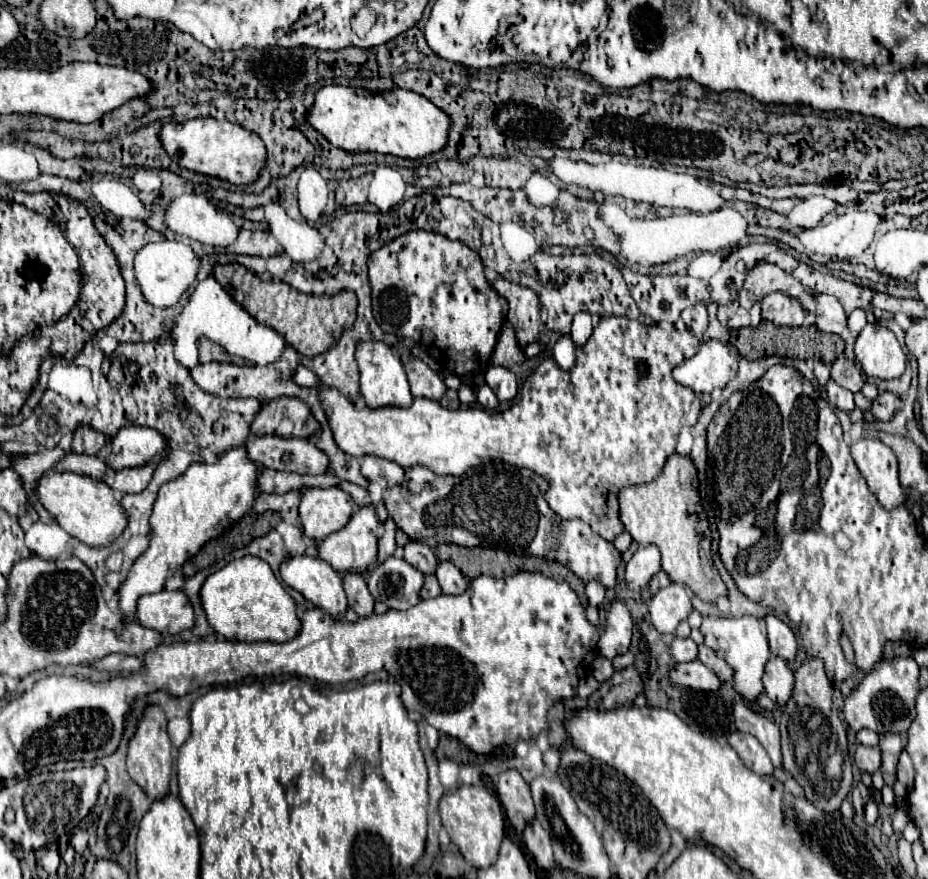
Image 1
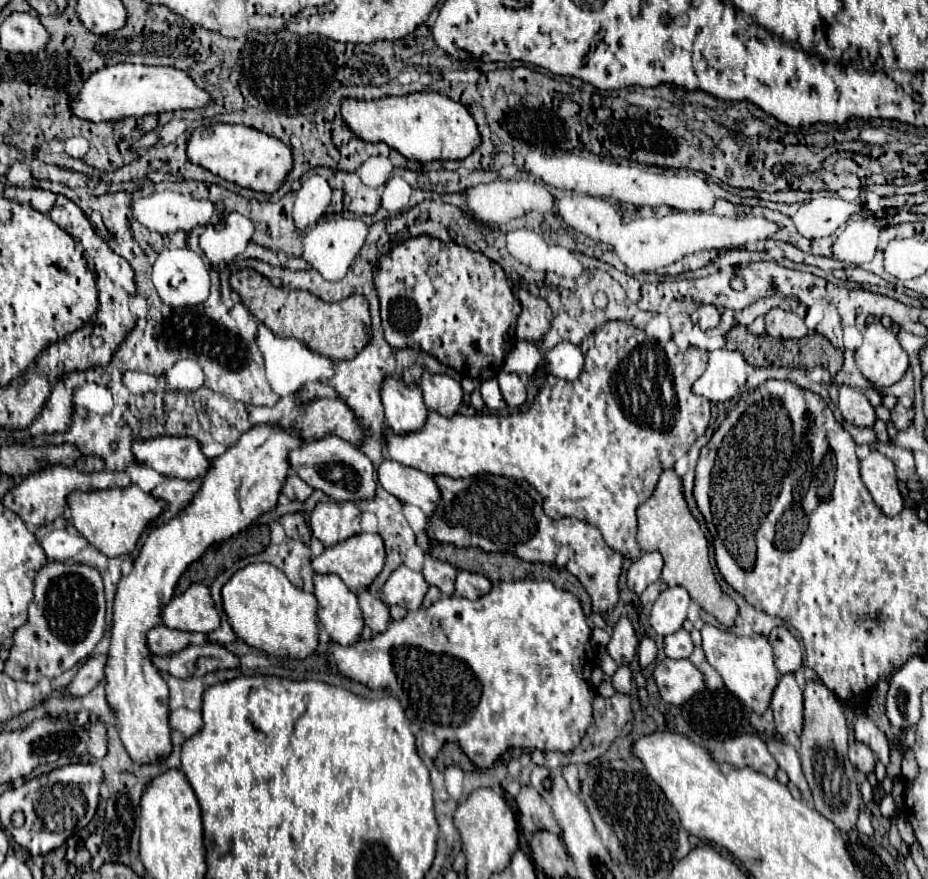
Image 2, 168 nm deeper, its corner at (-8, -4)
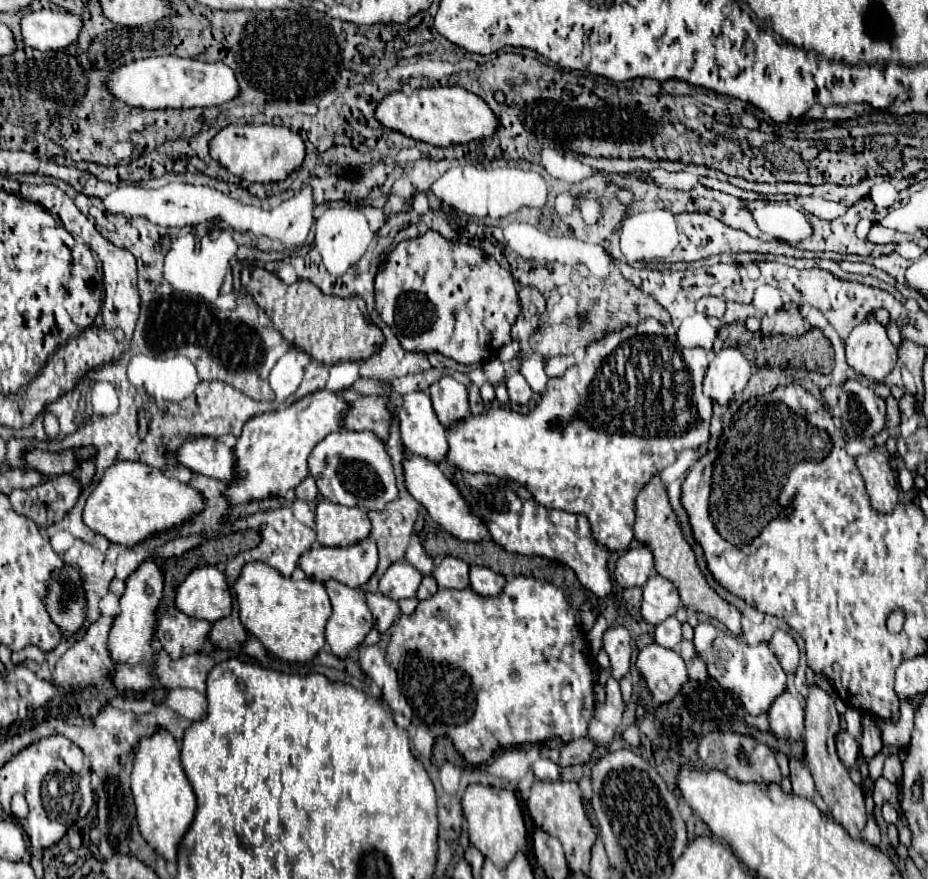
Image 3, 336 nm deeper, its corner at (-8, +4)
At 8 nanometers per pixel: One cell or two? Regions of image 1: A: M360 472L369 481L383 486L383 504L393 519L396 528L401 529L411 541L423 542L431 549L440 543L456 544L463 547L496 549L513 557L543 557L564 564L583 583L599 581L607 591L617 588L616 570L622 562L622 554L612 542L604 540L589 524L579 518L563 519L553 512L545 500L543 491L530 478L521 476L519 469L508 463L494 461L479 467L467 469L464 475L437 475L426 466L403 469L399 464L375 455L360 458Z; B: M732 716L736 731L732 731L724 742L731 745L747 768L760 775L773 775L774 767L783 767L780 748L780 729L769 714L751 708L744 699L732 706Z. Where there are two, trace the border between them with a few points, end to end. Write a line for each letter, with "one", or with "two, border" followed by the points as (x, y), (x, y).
A: two, border (405, 469), (400, 483), (384, 489)
B: two, border (736, 731), (750, 733), (764, 748), (774, 766)

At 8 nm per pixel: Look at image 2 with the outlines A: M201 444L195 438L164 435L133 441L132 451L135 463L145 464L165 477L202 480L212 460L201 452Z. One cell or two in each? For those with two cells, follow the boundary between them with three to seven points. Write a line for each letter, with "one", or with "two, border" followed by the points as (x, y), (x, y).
A: one

